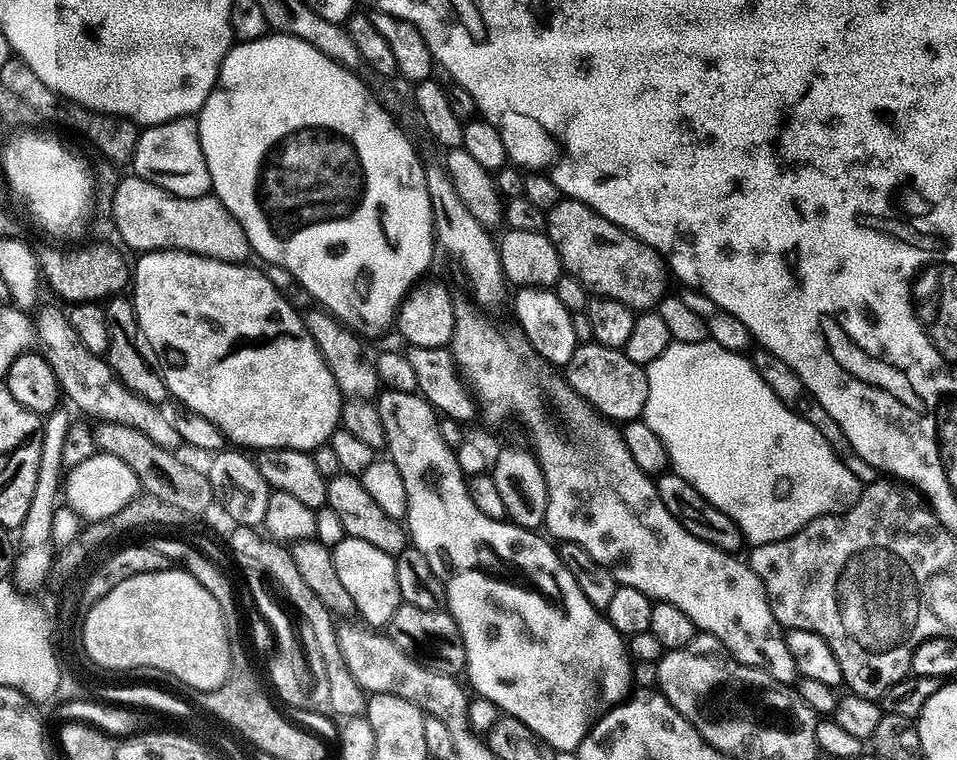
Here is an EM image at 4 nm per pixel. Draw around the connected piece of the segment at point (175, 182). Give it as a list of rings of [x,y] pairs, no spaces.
[[[192,116],[147,125],[138,138],[130,167],[135,175],[154,182],[154,186],[162,186],[162,190],[178,198],[198,198],[212,192],[210,166],[206,166],[206,154],[202,154],[200,126]]]

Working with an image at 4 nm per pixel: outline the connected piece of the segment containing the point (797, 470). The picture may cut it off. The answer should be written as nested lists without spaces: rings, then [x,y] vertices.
[[[711,338],[697,344],[674,342],[657,360],[646,365],[646,371],[648,397],[642,419],[662,438],[671,471],[686,478],[702,498],[729,516],[749,545],[785,540],[814,522],[814,518],[837,515],[858,502],[860,479],[806,418],[790,411],[789,405],[783,404],[778,394],[762,382],[762,374],[754,370],[747,355],[726,350]]]

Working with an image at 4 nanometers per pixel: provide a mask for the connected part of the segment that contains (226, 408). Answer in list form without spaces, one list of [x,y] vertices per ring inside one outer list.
[[[146,252],[137,260],[140,261],[136,266],[134,264],[130,279],[130,299],[136,311],[136,327],[139,335],[144,335],[145,342],[156,351],[156,356],[160,359],[158,371],[163,376],[168,387],[168,395],[173,401],[185,404],[190,410],[202,414],[202,418],[210,418],[210,422],[214,422],[214,426],[218,426],[233,445],[243,446],[248,450],[293,448],[311,453],[318,445],[331,441],[332,436],[341,427],[342,395],[339,386],[322,353],[319,352],[314,338],[307,332],[303,315],[292,309],[289,297],[279,292],[274,282],[270,282],[270,278],[266,278],[259,267],[248,268],[247,263],[227,264],[225,260],[212,260],[208,256],[196,256],[192,252]]]

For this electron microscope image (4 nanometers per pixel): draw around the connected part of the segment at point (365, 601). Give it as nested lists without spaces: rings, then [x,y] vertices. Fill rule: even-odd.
[[[345,536],[344,540],[334,545],[331,550],[334,558],[334,571],[338,573],[338,578],[342,581],[343,588],[346,589],[346,594],[350,594],[350,602],[355,615],[360,615],[369,624],[364,623],[369,629],[376,628],[372,630],[380,630],[391,624],[394,610],[398,610],[402,603],[398,590],[396,557],[386,554],[386,550],[378,550],[378,546],[370,546],[370,542],[362,542],[362,538],[353,536]]]

